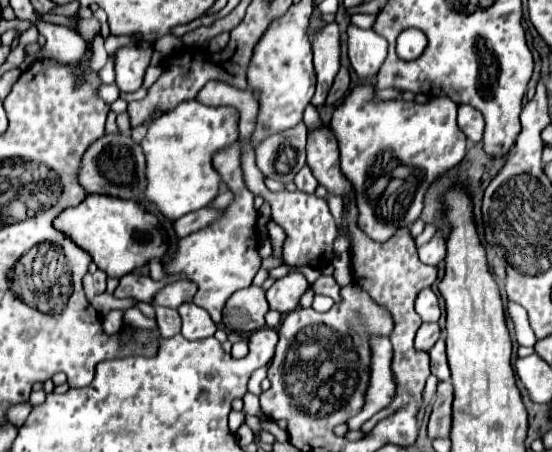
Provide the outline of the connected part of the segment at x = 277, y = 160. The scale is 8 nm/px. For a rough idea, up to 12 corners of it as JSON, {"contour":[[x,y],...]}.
{"contour":[[303,123],[255,149],[263,177],[289,183],[305,165]]}

